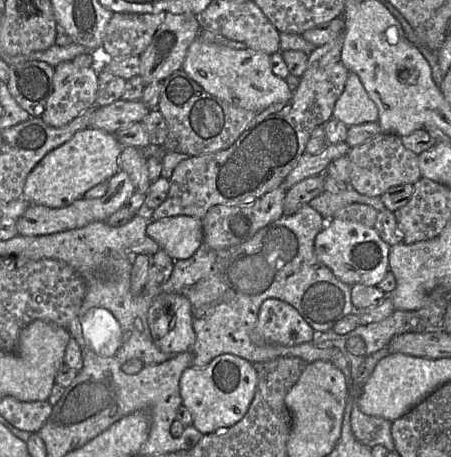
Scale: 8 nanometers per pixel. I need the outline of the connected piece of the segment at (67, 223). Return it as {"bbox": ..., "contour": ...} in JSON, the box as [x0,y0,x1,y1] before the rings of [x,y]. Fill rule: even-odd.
{"bbox":[16,170,134,236],"contour":[[[119,170],[107,181],[108,189],[104,196],[94,199],[82,198],[62,208],[50,208],[34,205],[26,209],[17,220],[16,228],[19,236],[42,236],[59,233],[71,229],[78,229],[92,222],[104,222],[109,216],[125,206],[126,201],[134,192],[134,186],[128,174]]]}

